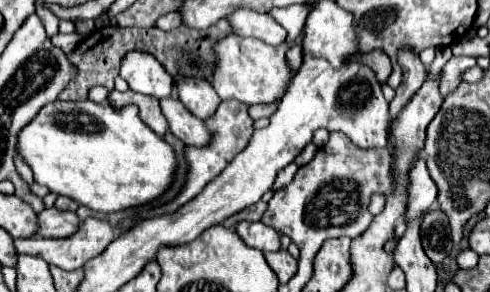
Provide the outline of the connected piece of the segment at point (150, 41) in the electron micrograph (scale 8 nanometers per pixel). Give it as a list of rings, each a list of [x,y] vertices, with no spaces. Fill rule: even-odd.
[[[223,18],[215,26],[205,28],[205,30],[193,30],[187,26],[179,26],[175,30],[139,30],[139,28],[119,28],[119,26],[103,26],[97,28],[91,36],[87,36],[79,48],[69,54],[69,60],[79,68],[79,74],[75,80],[69,82],[69,86],[59,94],[59,100],[87,100],[87,92],[93,86],[105,86],[107,90],[113,90],[113,80],[119,74],[119,60],[125,56],[127,50],[145,50],[151,52],[169,72],[171,76],[177,76],[179,72],[187,76],[197,76],[197,78],[207,78],[213,72],[213,52],[211,44],[231,32],[229,22]]]

